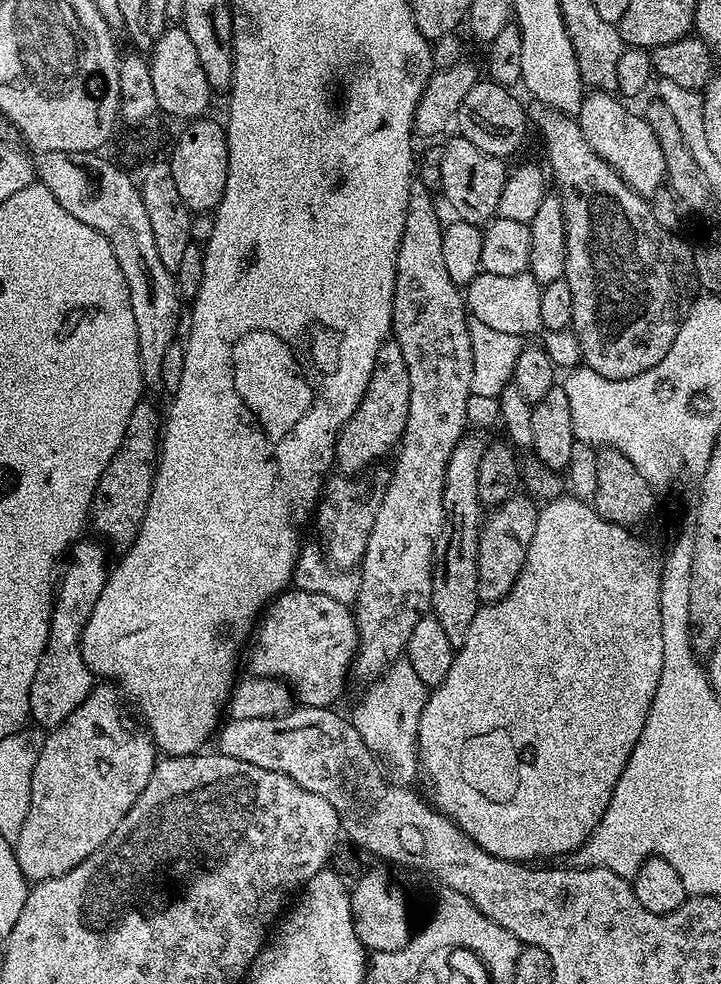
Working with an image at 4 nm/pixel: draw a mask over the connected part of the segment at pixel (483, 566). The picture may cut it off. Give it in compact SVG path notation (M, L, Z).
M513 494L506 502L495 505L489 511L492 512L489 516L487 513L479 529L476 542L476 565L478 566L478 598L481 605L492 604L506 594L510 594L526 562L528 547L534 538L534 530L538 527L540 508L530 497L520 495Z

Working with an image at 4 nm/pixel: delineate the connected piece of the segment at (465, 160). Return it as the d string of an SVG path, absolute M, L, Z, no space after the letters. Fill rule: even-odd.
M459 134L453 135L454 138L448 145L443 145L440 157L442 158L442 196L448 199L448 204L457 213L459 219L466 223L472 223L477 226L483 225L497 215L499 199L502 198L503 186L508 181L509 173L504 170L505 161L499 156L491 156L482 150L478 150L478 146L474 146L474 142L470 142L464 136Z

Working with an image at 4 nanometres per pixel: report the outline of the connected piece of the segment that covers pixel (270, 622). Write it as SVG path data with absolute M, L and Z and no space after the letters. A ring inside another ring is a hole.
M285 590L268 606L259 621L258 631L251 637L252 653L248 656L252 663L251 675L272 676L275 680L284 681L292 689L295 699L305 708L332 708L348 684L348 672L350 676L359 641L353 609L343 599L326 594Z

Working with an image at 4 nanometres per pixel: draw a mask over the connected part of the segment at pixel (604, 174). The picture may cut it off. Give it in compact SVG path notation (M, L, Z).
M536 106L533 112L531 109L530 120L534 128L540 131L541 138L544 139L544 152L548 155L548 164L552 167L552 176L556 179L557 189L555 188L555 191L562 202L562 214L564 215L564 225L566 226L566 270L564 271L564 279L568 281L570 294L574 297L570 332L576 335L576 344L580 347L581 358L584 359L581 361L590 370L594 370L606 378L629 380L646 370L650 370L650 366L658 366L658 362L662 362L662 358L666 358L670 346L674 346L674 338L678 338L678 330L682 326L682 322L687 318L688 311L692 309L692 305L697 299L698 285L696 282L696 271L694 270L694 258L692 257L693 245L691 243L687 244L684 240L679 240L675 236L677 233L665 226L662 223L661 217L659 220L652 213L652 208L648 205L651 203L645 197L637 194L608 163L602 158L598 158L598 154L594 152L590 142L586 142L579 123L573 117L555 112L553 108Z

